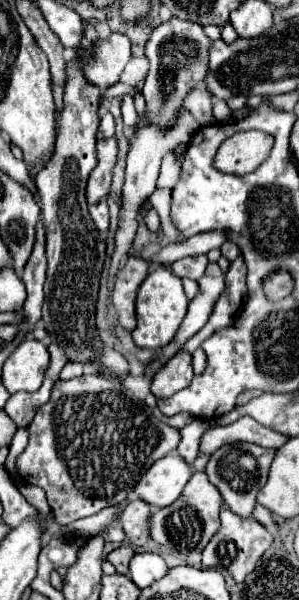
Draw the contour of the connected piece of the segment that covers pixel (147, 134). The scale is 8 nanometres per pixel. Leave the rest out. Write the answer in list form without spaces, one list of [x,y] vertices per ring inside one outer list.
[[[182,112],[172,126],[160,128],[158,124],[146,124],[142,128],[134,128],[132,138],[128,140],[130,150],[128,150],[128,158],[126,158],[126,182],[124,182],[124,192],[122,192],[124,206],[122,206],[122,212],[120,212],[120,226],[118,226],[118,232],[116,232],[116,252],[112,256],[110,276],[116,274],[122,256],[128,254],[128,250],[132,246],[132,240],[134,240],[134,234],[136,234],[136,212],[142,206],[142,202],[156,190],[156,180],[158,180],[158,174],[160,174],[162,156],[168,150],[176,148],[178,144],[188,144],[198,128],[200,128],[200,124],[194,120],[194,116],[190,112]]]

